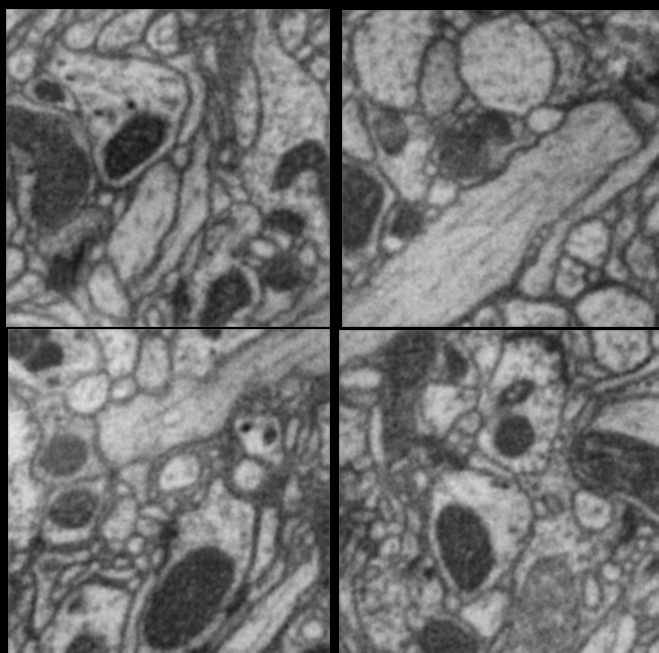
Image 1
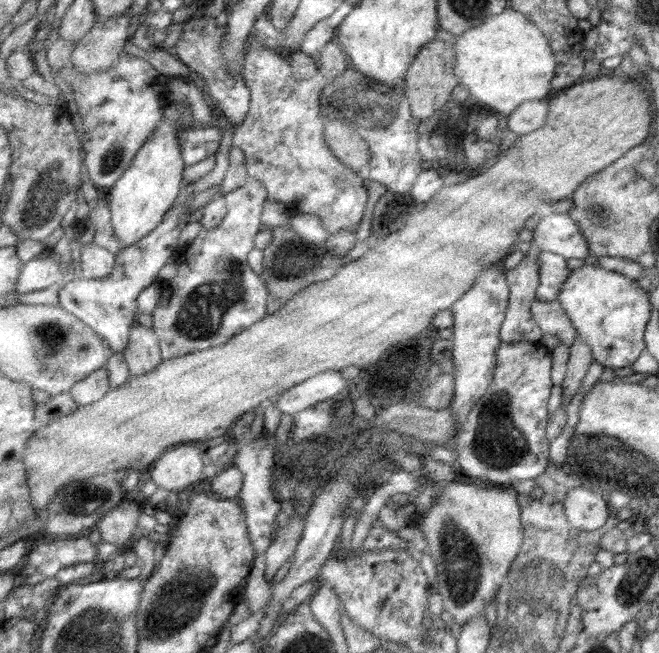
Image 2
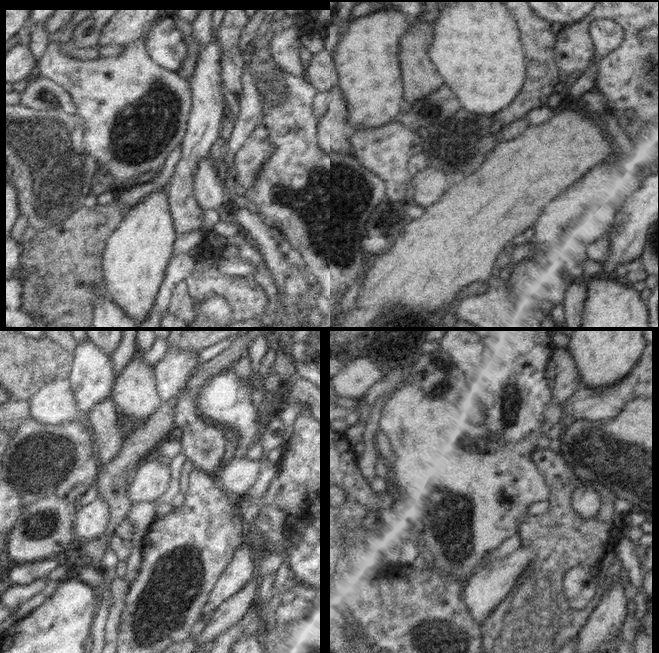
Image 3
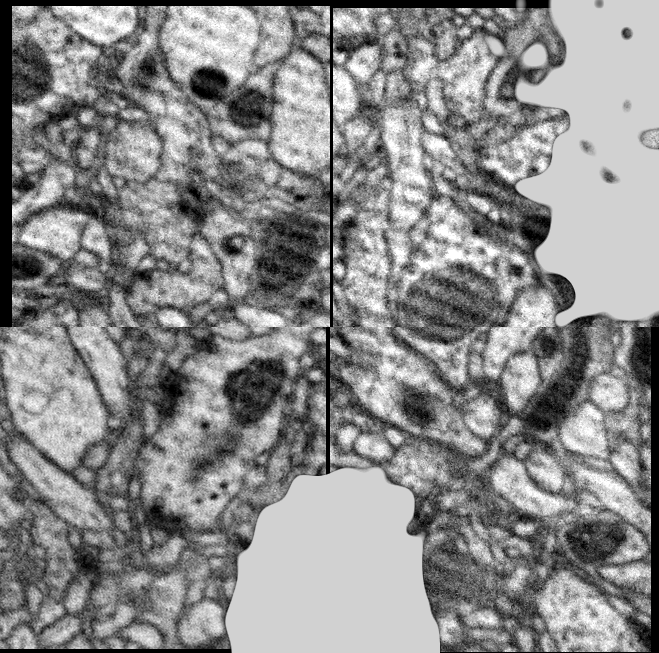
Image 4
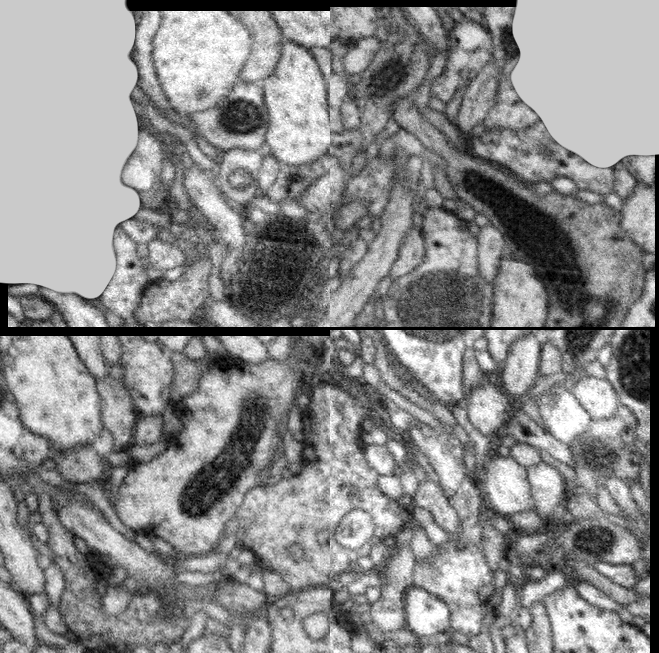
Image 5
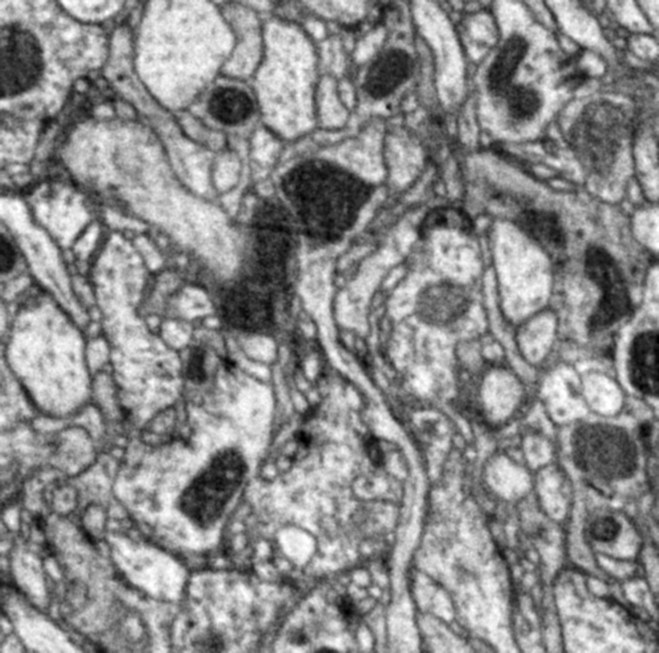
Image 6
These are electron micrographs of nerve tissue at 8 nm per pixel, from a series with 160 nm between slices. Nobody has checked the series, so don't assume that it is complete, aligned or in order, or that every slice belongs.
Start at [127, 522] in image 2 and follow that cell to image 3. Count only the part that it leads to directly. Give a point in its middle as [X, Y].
[93, 520]

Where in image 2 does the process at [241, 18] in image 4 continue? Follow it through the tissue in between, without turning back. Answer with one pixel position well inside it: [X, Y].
[507, 60]

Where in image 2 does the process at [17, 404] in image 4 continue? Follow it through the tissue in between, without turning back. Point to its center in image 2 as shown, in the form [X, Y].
[610, 311]

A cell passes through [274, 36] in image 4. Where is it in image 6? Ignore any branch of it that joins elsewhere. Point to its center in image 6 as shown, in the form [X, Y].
[243, 61]

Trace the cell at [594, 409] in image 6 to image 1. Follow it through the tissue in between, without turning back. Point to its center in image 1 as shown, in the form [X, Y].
[93, 393]

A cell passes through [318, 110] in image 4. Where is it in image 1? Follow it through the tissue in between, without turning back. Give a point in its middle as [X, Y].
[388, 51]

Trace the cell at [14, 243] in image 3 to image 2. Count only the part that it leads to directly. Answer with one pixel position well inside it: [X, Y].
[0, 275]

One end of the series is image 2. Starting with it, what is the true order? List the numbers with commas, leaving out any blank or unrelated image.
2, 1, 3, 6, 5, 4

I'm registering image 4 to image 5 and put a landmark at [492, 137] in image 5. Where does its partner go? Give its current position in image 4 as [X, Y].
[500, 139]

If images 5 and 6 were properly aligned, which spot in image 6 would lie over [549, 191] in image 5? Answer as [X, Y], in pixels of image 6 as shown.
[554, 185]

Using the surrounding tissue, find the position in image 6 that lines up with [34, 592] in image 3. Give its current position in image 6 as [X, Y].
[609, 582]

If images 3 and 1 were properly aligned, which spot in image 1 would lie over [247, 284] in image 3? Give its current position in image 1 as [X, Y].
[252, 277]

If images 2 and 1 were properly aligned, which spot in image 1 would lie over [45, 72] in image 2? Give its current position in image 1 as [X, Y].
[51, 80]

